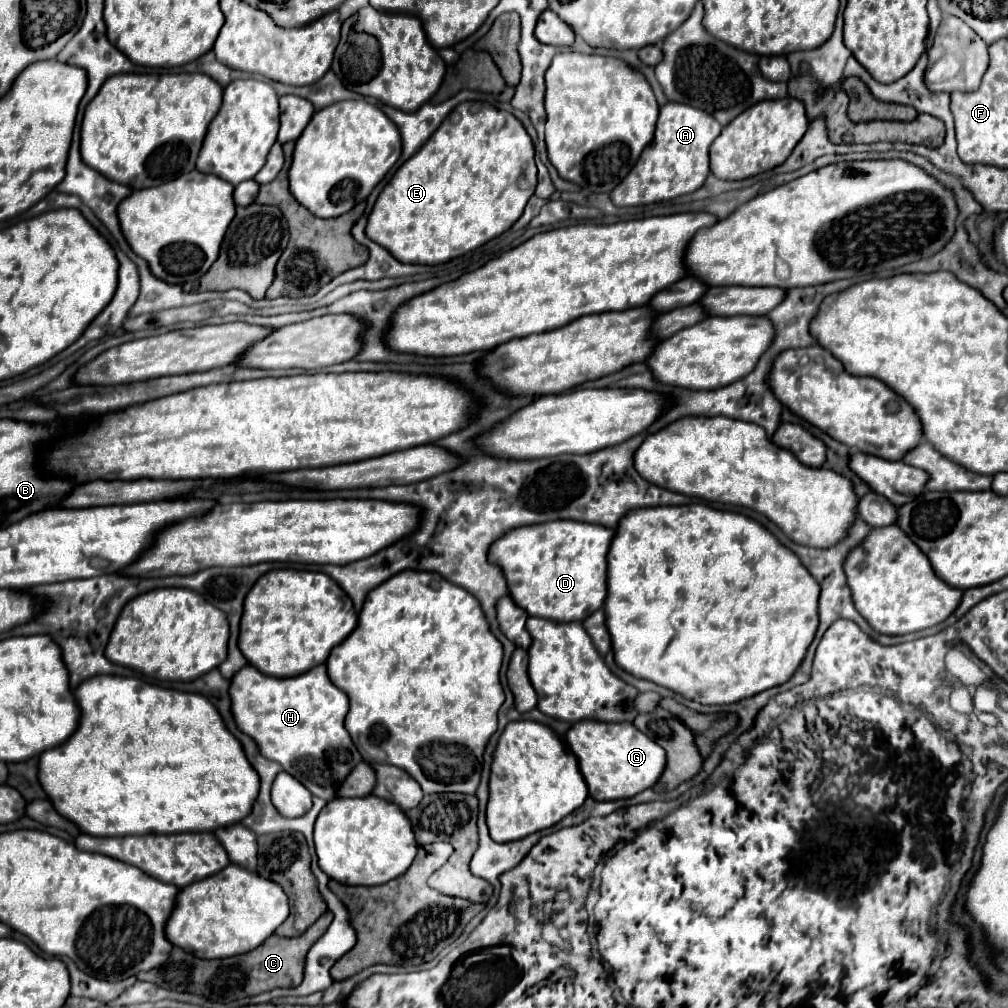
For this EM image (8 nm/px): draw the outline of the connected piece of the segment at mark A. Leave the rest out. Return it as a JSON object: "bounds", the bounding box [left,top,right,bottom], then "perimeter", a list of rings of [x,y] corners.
{"bounds":[611,102,721,206],"perimeter":[[[667,102],[659,110],[655,138],[641,152],[629,176],[613,188],[611,202],[615,206],[645,206],[695,192],[709,176],[709,146],[719,132],[721,124],[717,124],[717,120],[707,112],[687,104]]]}

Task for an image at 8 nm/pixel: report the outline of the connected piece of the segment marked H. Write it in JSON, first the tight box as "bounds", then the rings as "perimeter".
{"bounds":[229,664,361,800],"perimeter":[[[247,664],[231,678],[229,696],[237,728],[255,740],[261,756],[279,762],[313,796],[333,800],[343,778],[361,762],[343,724],[349,700],[331,684],[323,664],[293,678],[265,676]]]}

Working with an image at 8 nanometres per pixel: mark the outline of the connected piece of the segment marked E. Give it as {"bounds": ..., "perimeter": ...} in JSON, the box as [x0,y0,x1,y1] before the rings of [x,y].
{"bounds":[365,102,537,264],"perimeter":[[[463,102],[417,150],[417,156],[399,166],[381,190],[367,218],[365,234],[385,250],[393,252],[401,262],[441,264],[463,256],[465,252],[503,234],[523,214],[523,208],[533,196],[537,184],[533,156],[533,142],[523,124],[511,112],[499,110],[489,102]]]}

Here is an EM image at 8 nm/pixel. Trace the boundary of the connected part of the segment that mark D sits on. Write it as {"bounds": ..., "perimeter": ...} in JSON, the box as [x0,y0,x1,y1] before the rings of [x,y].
{"bounds":[489,520,613,622],"perimeter":[[[575,520],[519,526],[497,538],[489,548],[489,560],[497,564],[509,584],[511,600],[529,616],[555,622],[585,620],[605,602],[607,550],[613,530]]]}

